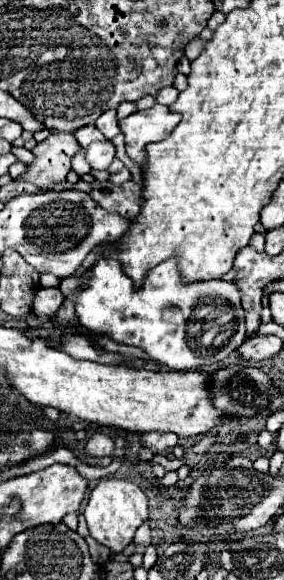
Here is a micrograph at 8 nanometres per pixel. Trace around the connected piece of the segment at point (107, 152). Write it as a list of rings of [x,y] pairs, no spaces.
[[[109,140],[103,142],[93,142],[87,148],[87,162],[91,164],[91,168],[95,170],[107,170],[115,158],[115,146]]]

